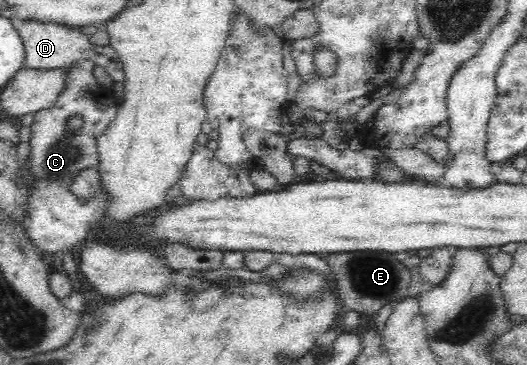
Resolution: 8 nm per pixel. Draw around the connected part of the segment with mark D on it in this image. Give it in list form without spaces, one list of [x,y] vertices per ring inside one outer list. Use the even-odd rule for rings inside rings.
[[[37,20],[22,22],[17,33],[23,42],[23,67],[28,70],[56,70],[87,59],[105,68],[113,83],[124,82],[124,67],[117,52],[110,45],[98,45],[78,28],[58,23],[43,23]]]

